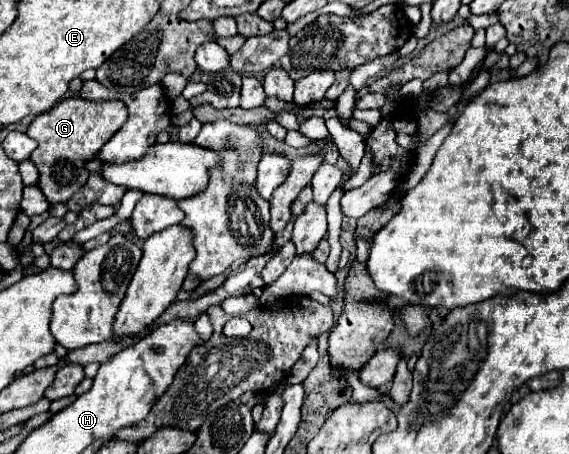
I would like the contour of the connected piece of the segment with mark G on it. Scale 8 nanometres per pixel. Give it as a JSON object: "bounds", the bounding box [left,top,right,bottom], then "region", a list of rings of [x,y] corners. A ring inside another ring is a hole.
{"bounds":[26,96,128,204],"region":[[[72,96],[32,120],[26,134],[38,142],[38,148],[32,152],[30,160],[40,170],[38,186],[50,204],[72,198],[72,194],[80,190],[80,186],[84,186],[84,182],[88,180],[84,162],[96,158],[100,148],[120,130],[126,118],[128,110],[120,100],[88,102],[80,96]]]}

